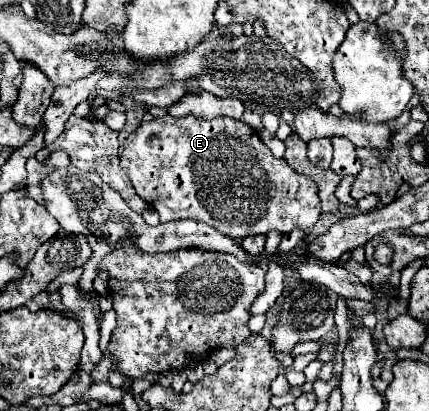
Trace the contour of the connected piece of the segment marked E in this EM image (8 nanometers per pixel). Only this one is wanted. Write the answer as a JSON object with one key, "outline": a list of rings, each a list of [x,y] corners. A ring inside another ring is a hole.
{"outline":[[[164,115],[150,123],[142,123],[126,137],[120,167],[130,177],[138,195],[158,211],[162,223],[194,219],[214,227],[234,241],[242,241],[248,235],[266,235],[272,229],[278,229],[282,235],[292,229],[310,233],[320,217],[316,183],[298,175],[284,159],[276,159],[250,125],[232,117],[216,117],[208,121],[194,115],[182,119]]]}

